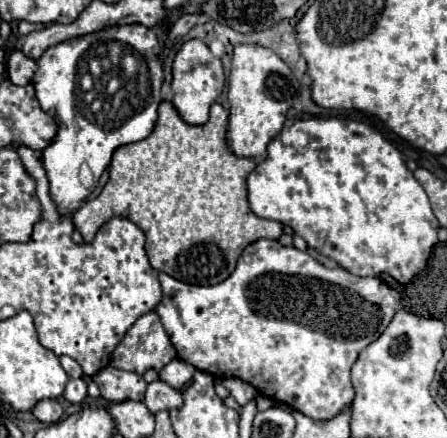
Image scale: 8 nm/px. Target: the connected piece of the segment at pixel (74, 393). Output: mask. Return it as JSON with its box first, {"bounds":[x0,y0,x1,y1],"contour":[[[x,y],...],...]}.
{"bounds":[63,377,87,403],"contour":[[[81,377],[79,379],[69,379],[63,395],[69,403],[81,403],[87,397],[87,383]]]}

